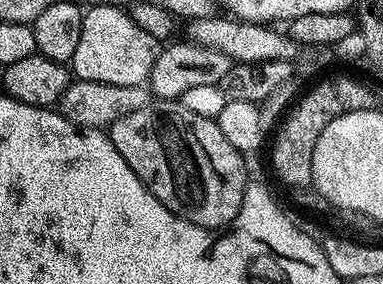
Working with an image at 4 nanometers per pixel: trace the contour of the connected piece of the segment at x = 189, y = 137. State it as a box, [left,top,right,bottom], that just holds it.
[109,101,249,229]

